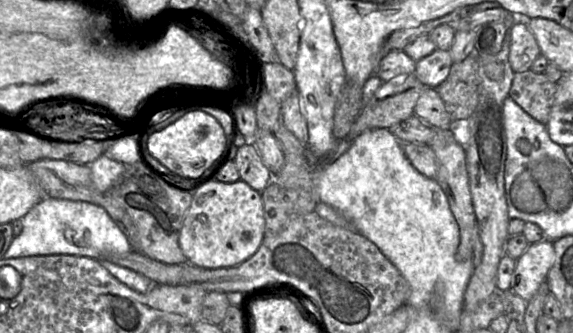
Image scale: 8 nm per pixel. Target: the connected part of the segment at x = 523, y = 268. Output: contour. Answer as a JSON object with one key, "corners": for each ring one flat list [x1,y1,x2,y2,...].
{"corners":[[544,239,529,244,525,252,516,261,511,291,526,302,536,294,554,263,553,242]]}

